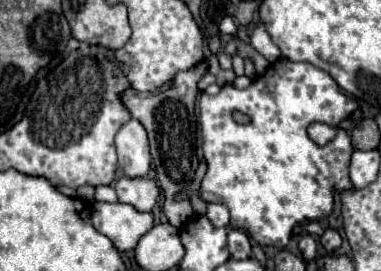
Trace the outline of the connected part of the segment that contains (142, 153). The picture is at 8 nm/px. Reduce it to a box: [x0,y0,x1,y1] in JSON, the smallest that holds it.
[115,119,151,177]

